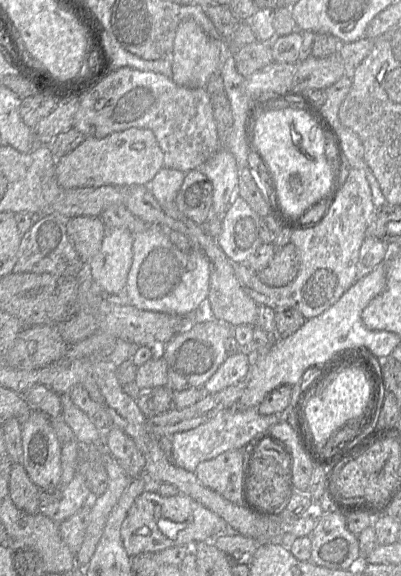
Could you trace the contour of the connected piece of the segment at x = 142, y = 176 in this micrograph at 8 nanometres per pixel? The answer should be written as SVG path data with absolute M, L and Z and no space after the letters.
M129 128L122 132L111 133L101 139L86 137L73 151L56 159L55 175L58 184L64 190L107 185L149 187L151 181L163 167L164 154L154 133L147 128Z

